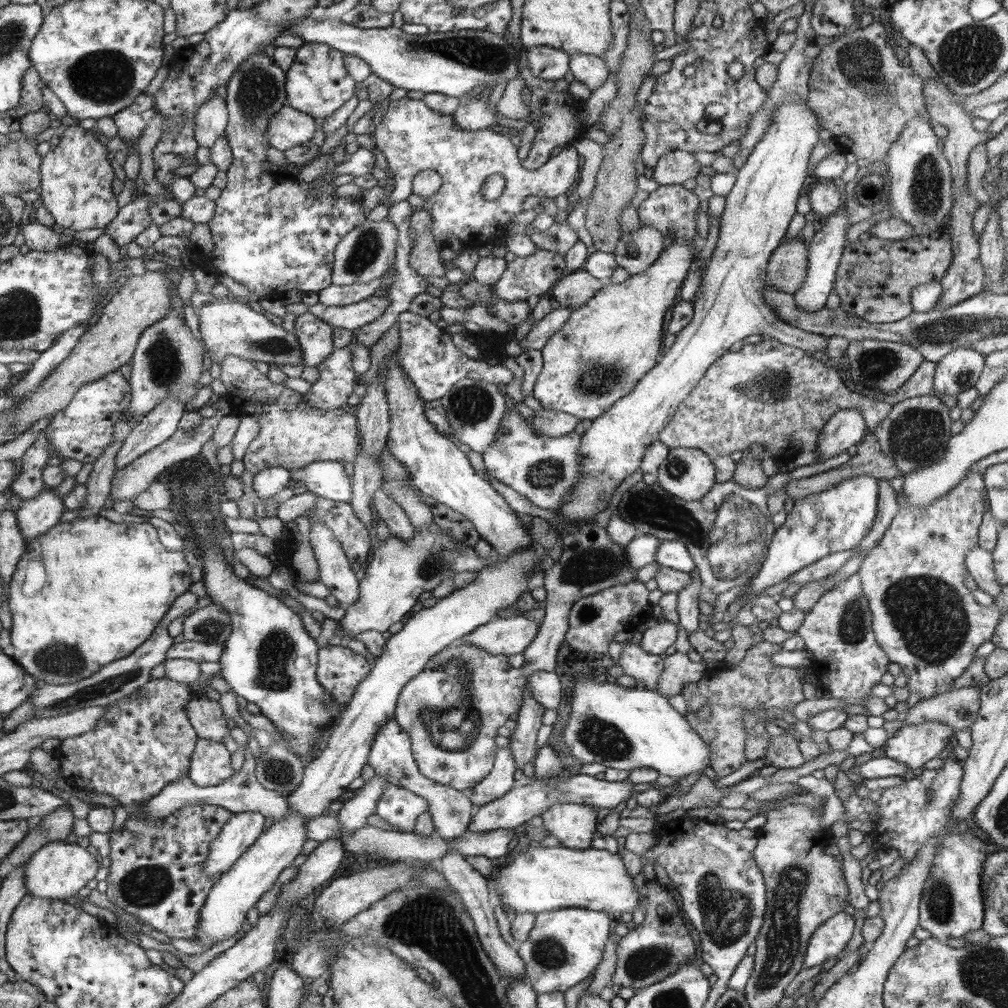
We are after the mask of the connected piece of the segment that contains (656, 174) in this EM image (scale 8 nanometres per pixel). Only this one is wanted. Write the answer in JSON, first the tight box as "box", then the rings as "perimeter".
{"box":[648,150,701,185],"perimeter":[[[682,150],[670,151],[660,158],[657,166],[649,170],[648,175],[660,185],[682,185],[686,180],[692,180],[700,175],[700,169],[701,165],[693,153]]]}

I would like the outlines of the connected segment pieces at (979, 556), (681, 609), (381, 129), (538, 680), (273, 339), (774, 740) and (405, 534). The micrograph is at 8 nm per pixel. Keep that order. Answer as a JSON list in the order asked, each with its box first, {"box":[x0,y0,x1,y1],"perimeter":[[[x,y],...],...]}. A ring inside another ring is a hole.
[{"box":[965,545,1004,599],"perimeter":[[[976,545],[966,555],[965,565],[970,576],[977,582],[978,588],[981,588],[986,594],[996,599],[1003,591],[1004,586],[996,580],[993,569],[993,556],[990,552]]]},{"box":[677,569,704,635],"perimeter":[[[692,569],[689,572],[691,581],[684,585],[684,588],[677,592],[677,613],[679,614],[679,626],[681,626],[688,635],[698,630],[698,600],[700,590],[704,589],[701,581],[701,576],[697,569]]]},{"box":[372,98,580,249],"perimeter":[[[401,98],[390,102],[382,121],[372,125],[372,133],[375,136],[375,146],[386,156],[389,168],[394,174],[391,194],[388,196],[388,204],[395,205],[407,200],[413,192],[413,178],[422,170],[435,170],[443,180],[441,191],[436,195],[424,200],[424,207],[430,213],[433,220],[433,235],[438,244],[447,246],[446,238],[452,234],[460,240],[464,248],[476,249],[485,244],[493,243],[503,239],[506,234],[506,224],[514,218],[514,214],[522,212],[522,202],[526,196],[555,197],[561,194],[569,194],[574,188],[572,183],[578,180],[580,170],[579,152],[571,144],[563,147],[557,155],[551,156],[545,163],[536,170],[526,170],[524,164],[520,164],[520,158],[516,154],[516,146],[510,142],[508,136],[500,136],[489,129],[463,130],[455,126],[452,115],[440,115],[430,109],[422,99]],[[502,174],[505,180],[505,188],[502,196],[495,201],[488,201],[481,194],[482,184],[488,176]]]},{"box":[527,670,562,709],"perimeter":[[[536,670],[536,673],[532,673],[528,677],[527,683],[531,688],[533,697],[545,709],[558,709],[560,702],[562,702],[562,688],[554,671]]]},{"box":[197,297,304,367],"perimeter":[[[216,297],[215,300],[197,308],[199,331],[208,356],[221,364],[227,356],[237,356],[253,362],[267,362],[272,367],[276,364],[298,366],[304,362],[304,350],[297,338],[288,334],[284,328],[268,322],[264,314],[254,312],[250,305],[240,303],[234,298]]]},{"box":[765,733,806,768],"perimeter":[[[783,733],[770,737],[770,744],[765,757],[771,760],[772,766],[781,768],[798,768],[806,762],[800,749],[799,741],[793,735]]]},{"box":[372,485,414,541],"perimeter":[[[383,485],[375,492],[372,499],[372,507],[377,518],[384,520],[384,524],[390,529],[394,537],[402,541],[410,541],[414,537],[414,526],[408,515],[391,500]]]}]

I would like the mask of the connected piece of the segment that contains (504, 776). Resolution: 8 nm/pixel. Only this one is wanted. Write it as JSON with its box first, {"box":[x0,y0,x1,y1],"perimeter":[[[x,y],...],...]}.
{"box":[467,737,516,808],"perimeter":[[[508,737],[503,743],[503,747],[497,750],[497,762],[495,768],[488,777],[481,780],[481,784],[467,792],[468,797],[473,801],[477,808],[502,798],[512,787],[516,786],[514,780],[515,767],[514,757],[509,747]]]}

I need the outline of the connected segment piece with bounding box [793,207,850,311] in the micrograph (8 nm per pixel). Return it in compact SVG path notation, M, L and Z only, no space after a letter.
M842 207L837 213L829 215L825 224L813 236L813 241L809 244L809 270L802 288L793 295L797 305L805 311L817 311L826 305L826 298L835 285L835 274L839 267L844 247L848 244L846 233L849 224L847 208Z

